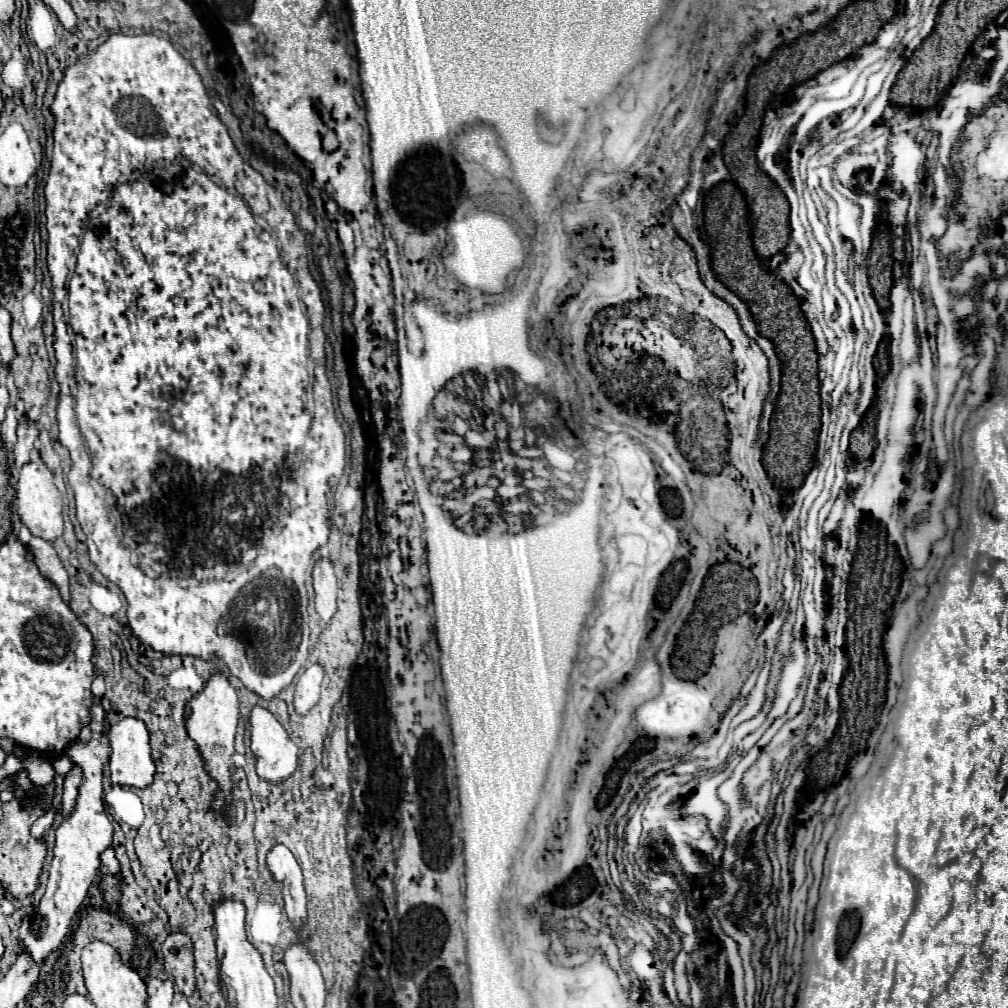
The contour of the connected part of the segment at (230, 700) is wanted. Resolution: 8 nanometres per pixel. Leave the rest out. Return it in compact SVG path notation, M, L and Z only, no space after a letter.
M213 675L203 691L199 695L195 695L187 707L187 733L189 737L197 743L199 753L205 761L205 771L207 775L217 783L217 791L213 795L211 801L211 811L221 813L221 817L231 823L231 813L229 813L229 805L231 805L231 757L235 753L233 747L233 739L235 739L235 729L237 729L237 721L239 721L239 701L237 701L237 693L231 687L231 683L225 679L225 675Z

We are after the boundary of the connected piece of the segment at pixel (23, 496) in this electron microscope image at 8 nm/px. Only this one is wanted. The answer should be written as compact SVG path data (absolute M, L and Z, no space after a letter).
M41 461L27 463L21 467L19 481L15 485L15 501L17 501L17 513L19 513L21 523L27 525L35 537L41 537L45 541L55 541L63 533L61 493L53 485L51 471Z

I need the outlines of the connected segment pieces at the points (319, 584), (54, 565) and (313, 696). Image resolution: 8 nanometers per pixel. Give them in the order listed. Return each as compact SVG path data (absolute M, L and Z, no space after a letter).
M319 561L313 569L313 589L315 589L315 609L319 617L329 623L337 611L337 579L333 565L329 561Z
M33 537L27 547L29 547L29 551L35 555L35 563L37 563L39 571L41 571L49 581L53 581L53 583L57 585L57 589L61 591L63 601L69 603L69 601L71 601L69 577L67 577L63 565L59 563L59 559L57 559L57 555L55 555L51 543L45 543L45 541Z
M311 665L303 671L295 685L295 713L297 715L307 715L309 709L319 701L319 687L323 679L323 669L319 665Z

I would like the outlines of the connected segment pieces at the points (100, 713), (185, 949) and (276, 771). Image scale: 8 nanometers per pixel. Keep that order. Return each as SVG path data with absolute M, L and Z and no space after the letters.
M95 699L93 707L91 707L91 729L101 729L103 721L105 721L105 711L99 705L99 699Z
M185 933L169 935L163 943L165 957L165 973L169 973L175 981L175 991L191 997L195 991L195 975L193 975L193 949L191 941Z
M253 707L251 711L251 753L255 759L255 771L259 775L259 779L279 785L283 781L287 781L293 771L297 769L297 745L289 739L287 731L281 727L281 723L263 707Z

